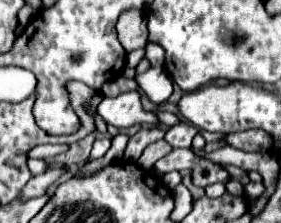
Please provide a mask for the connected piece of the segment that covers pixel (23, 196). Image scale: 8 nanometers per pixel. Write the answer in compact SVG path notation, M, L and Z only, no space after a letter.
M62 168L62 170L48 170L48 172L44 172L44 174L40 174L40 176L34 176L34 178L22 188L22 192L18 194L18 198L20 198L22 202L28 202L30 198L42 196L42 194L48 190L48 186L50 186L52 182L56 182L62 174L64 174L64 168Z

